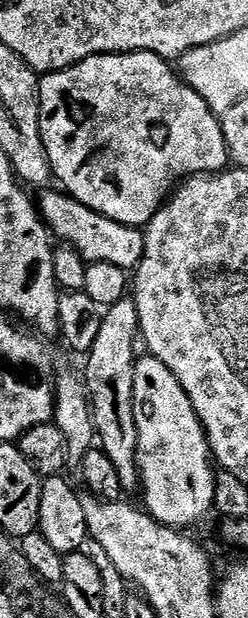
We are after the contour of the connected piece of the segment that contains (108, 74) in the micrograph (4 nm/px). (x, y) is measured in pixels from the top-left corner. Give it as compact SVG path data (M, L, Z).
M122 52L120 54L106 54L92 56L75 66L63 69L62 72L51 72L40 77L41 81L41 133L43 146L47 150L49 164L53 167L56 183L70 196L75 197L83 206L111 218L115 222L129 224L133 228L148 225L155 218L155 214L167 203L171 193L191 176L204 176L214 172L223 172L230 167L229 147L221 129L218 113L212 112L195 92L185 85L184 80L176 71L169 69L168 59L156 56L153 52Z

